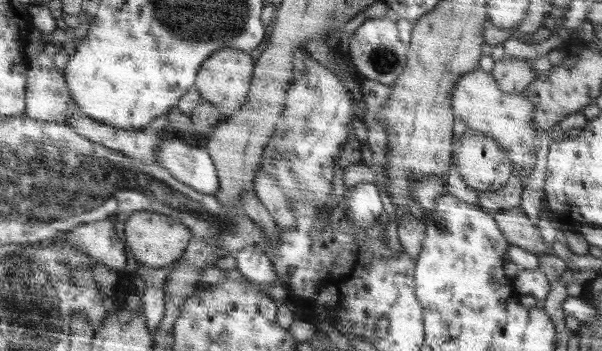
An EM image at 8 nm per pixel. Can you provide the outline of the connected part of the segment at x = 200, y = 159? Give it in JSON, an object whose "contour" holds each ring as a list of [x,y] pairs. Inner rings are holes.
{"contour":[[[169,138],[157,150],[155,163],[171,171],[175,179],[189,184],[195,191],[213,194],[218,190],[217,170],[207,148]]]}

